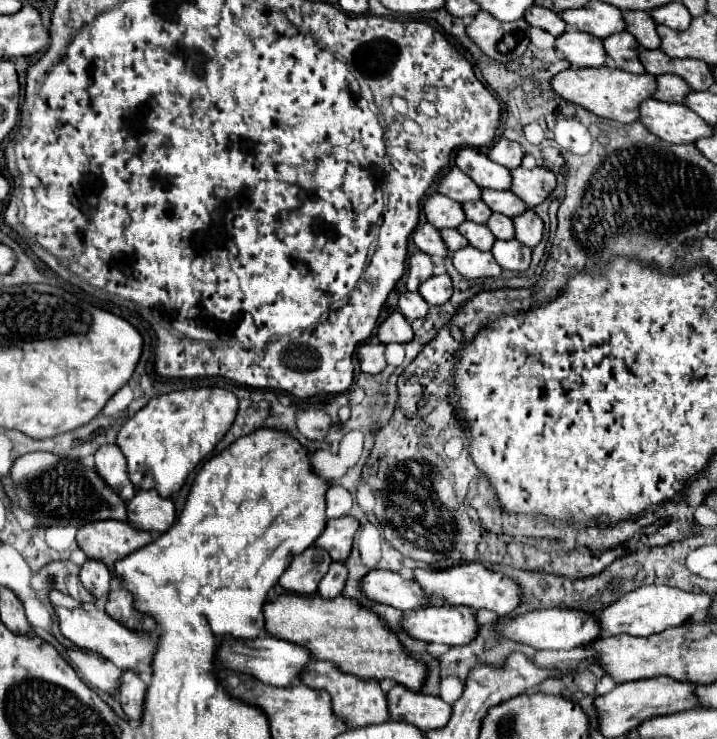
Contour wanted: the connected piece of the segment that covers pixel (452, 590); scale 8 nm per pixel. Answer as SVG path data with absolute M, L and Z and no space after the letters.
M479 562L453 566L447 570L427 570L427 568L415 568L413 580L421 586L425 598L433 606L445 606L445 604L457 604L457 606L469 606L473 610L493 610L497 616L507 616L517 604L519 604L519 588L515 582L499 572L487 570Z

